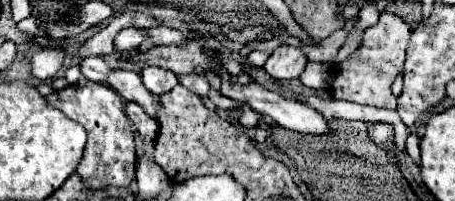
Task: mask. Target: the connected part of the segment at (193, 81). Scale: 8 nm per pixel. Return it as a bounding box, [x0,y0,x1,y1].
[179,75,211,101]

